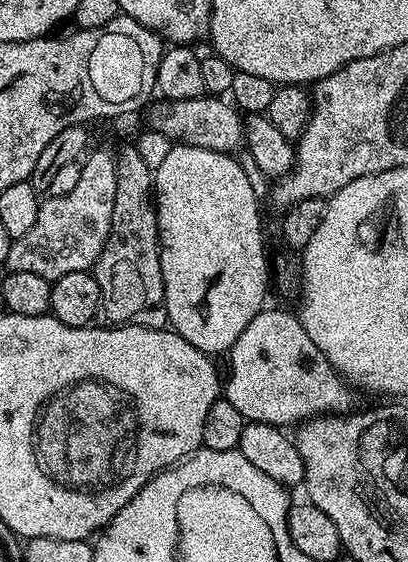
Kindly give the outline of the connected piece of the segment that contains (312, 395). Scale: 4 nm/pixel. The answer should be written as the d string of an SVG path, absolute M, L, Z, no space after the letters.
M263 309L248 321L248 329L228 352L230 380L224 398L251 423L293 428L318 415L341 415L355 410L356 391L304 333L302 322L291 311Z

